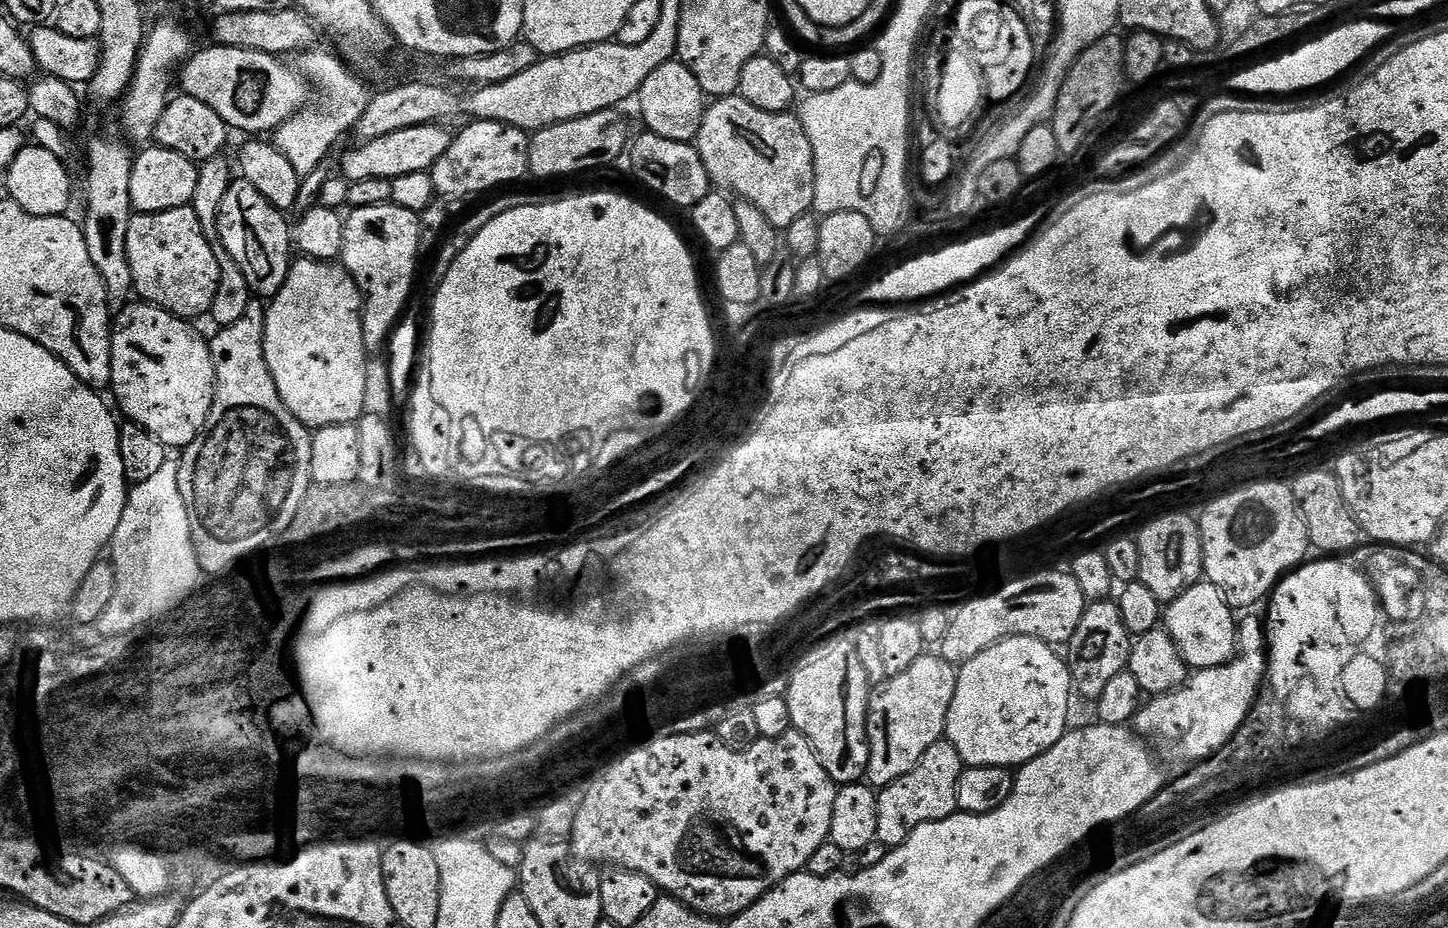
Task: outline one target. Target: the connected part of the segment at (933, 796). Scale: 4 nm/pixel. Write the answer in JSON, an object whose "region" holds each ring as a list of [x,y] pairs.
{"region":[[[941,738],[934,742],[934,746],[930,746],[930,750],[922,754],[918,766],[914,766],[910,774],[879,789],[876,839],[891,850],[897,848],[914,830],[918,830],[918,826],[957,815],[958,778],[964,773],[965,767],[964,759],[960,757],[958,750],[954,750],[948,739]]]}

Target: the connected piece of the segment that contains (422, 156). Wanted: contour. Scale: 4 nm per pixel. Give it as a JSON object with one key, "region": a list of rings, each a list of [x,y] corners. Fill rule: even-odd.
{"region":[[[443,123],[410,126],[406,130],[394,130],[394,134],[386,134],[382,138],[374,138],[357,143],[340,160],[339,171],[345,180],[365,180],[366,178],[382,178],[393,180],[402,174],[418,174],[427,172],[442,158],[452,141],[453,133],[447,132]]]}

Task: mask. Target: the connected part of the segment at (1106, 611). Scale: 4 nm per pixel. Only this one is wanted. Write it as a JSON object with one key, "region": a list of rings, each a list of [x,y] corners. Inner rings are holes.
{"region":[[[1115,599],[1091,601],[1082,614],[1082,622],[1078,622],[1078,630],[1074,630],[1066,645],[1066,659],[1075,695],[1095,702],[1104,687],[1127,669],[1133,641],[1122,622],[1120,606]]]}

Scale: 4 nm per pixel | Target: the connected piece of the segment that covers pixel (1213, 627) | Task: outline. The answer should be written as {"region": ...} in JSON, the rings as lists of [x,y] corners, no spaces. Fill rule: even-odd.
{"region":[[[1207,582],[1190,586],[1190,590],[1163,609],[1162,624],[1189,669],[1223,668],[1237,655],[1238,616],[1218,586]]]}

